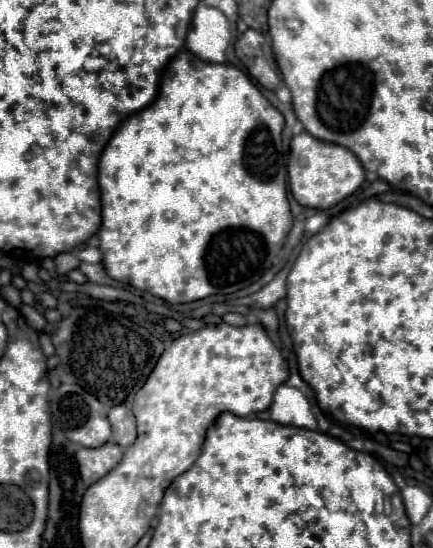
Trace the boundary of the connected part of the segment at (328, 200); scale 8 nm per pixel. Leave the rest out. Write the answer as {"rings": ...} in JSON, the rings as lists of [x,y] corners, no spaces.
{"rings":[[[302,131],[290,141],[288,177],[290,177],[290,191],[302,207],[330,209],[342,199],[350,197],[364,183],[364,167],[346,147],[318,141],[306,131]]]}

